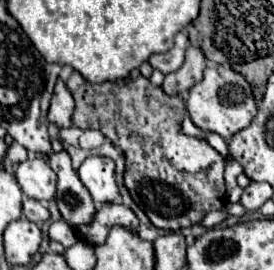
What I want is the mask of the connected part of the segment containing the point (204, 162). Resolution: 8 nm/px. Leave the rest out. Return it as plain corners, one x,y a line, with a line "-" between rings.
77,71
67,79
67,89
75,99
73,125
99,129
115,147
125,151
125,185
155,227
179,231
199,223
205,213
225,207
225,159
207,141
181,133
185,113
181,95
171,97
141,75
121,85
89,83

